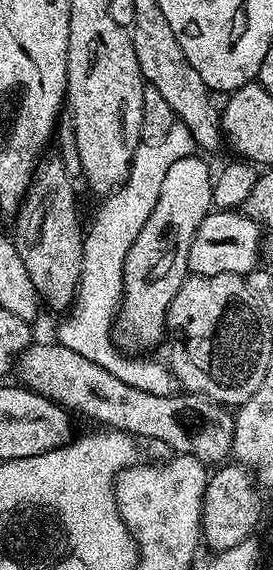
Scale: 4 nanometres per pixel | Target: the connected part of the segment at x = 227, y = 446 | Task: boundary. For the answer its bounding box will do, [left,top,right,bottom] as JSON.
[16,344,234,464]

